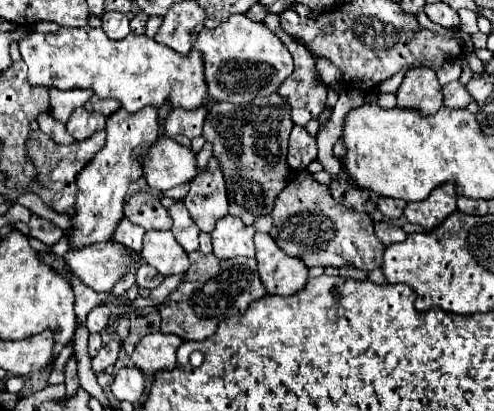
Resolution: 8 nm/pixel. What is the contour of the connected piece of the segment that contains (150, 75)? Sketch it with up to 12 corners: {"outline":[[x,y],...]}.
{"outline":[[101,28],[19,40],[35,86],[209,104],[203,58]]}

